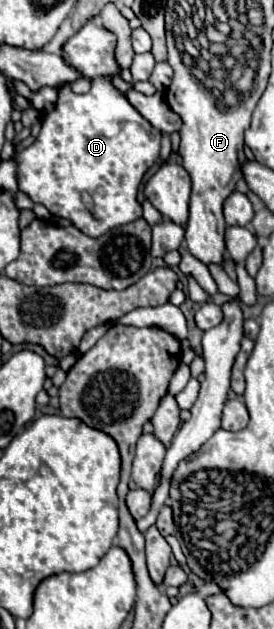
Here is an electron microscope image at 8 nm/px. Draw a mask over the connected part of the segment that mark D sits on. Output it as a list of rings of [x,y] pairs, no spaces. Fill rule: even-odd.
[[[89,19],[75,35],[71,35],[65,43],[63,43],[63,57],[65,57],[65,61],[67,64],[74,67],[82,76],[89,76],[91,79],[91,89],[89,89],[89,93],[85,93],[85,95],[77,95],[77,93],[73,93],[71,91],[71,87],[69,85],[61,85],[59,89],[57,89],[57,101],[55,101],[55,107],[53,107],[53,111],[49,111],[49,113],[45,113],[43,115],[43,119],[41,119],[41,131],[39,131],[39,135],[37,135],[37,139],[35,139],[35,143],[31,145],[31,147],[27,147],[27,149],[23,149],[19,155],[17,155],[17,185],[19,185],[19,189],[21,191],[25,191],[35,203],[41,203],[41,205],[45,205],[53,215],[57,215],[57,217],[65,217],[65,219],[69,219],[73,225],[77,225],[81,231],[85,231],[87,235],[93,238],[100,237],[105,234],[105,231],[109,231],[109,229],[113,229],[113,227],[119,227],[119,225],[125,225],[125,223],[131,223],[131,221],[135,221],[135,219],[139,219],[141,217],[141,205],[137,203],[137,191],[139,191],[139,183],[141,183],[141,179],[143,179],[143,175],[145,175],[145,171],[157,161],[157,157],[159,157],[159,147],[161,147],[161,133],[127,101],[127,97],[111,83],[111,79],[115,77],[115,75],[119,75],[121,73],[121,69],[119,69],[119,63],[115,61],[115,35],[111,33],[111,31],[107,31],[107,29],[103,29],[101,25],[97,25],[95,23],[95,19]],[[83,191],[87,191],[89,195],[91,195],[91,199],[93,199],[93,215],[91,210],[83,203],[81,199],[81,193]]]

